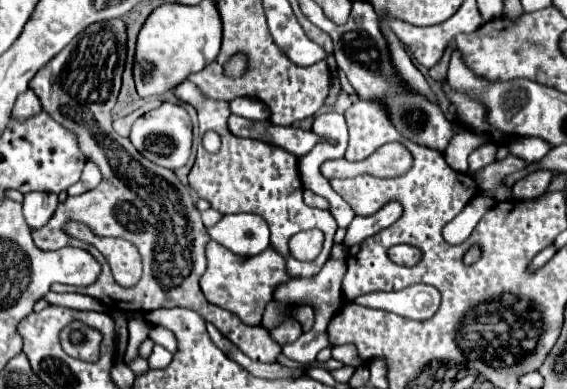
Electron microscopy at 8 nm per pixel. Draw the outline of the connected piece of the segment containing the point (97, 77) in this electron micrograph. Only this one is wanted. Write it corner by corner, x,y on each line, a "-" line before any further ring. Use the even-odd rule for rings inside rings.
107,20
107,22
97,22
93,26
87,26
81,34
77,34
77,38
73,38
73,42
69,42
53,60
49,60
29,82
29,88
37,94
37,98
41,100
43,110
61,126
73,130
73,134
77,134
77,142
81,142
81,152
85,152
85,158
95,162
103,174
103,180
97,188
79,194
78,196
68,196
64,202
59,202
53,218
41,228
41,230
31,230
33,242
37,248
41,250
59,250
63,246
73,246
87,250
98,262
103,266
103,272
99,276
99,280
88,286
87,288
77,288
77,286
63,286
63,284
55,284
51,286
53,292
79,292
79,294
87,294
99,302
103,302
111,312
117,314
125,314
125,312
151,312
157,308
167,308
167,306
183,306
189,308
197,314
201,314
201,318
205,322
211,322
213,326
217,326
217,330
221,334
225,334
225,338
229,338
243,354
247,354
253,360
259,362
275,362
275,356
281,354
281,346
275,344
267,330
261,326
247,326
243,324
237,316
233,316
229,310
223,310
219,306
213,306
205,300
201,288
199,288
199,276
205,272
205,244
209,242
207,230
201,224
201,212
195,210
189,188
183,186
177,176
167,170
161,168
153,162
149,162
147,158
143,158
133,144
129,142
129,138
121,138
117,136
117,132
113,132
111,128
111,108
117,102
117,94
121,88
121,74
123,74
123,64
125,64
125,22
123,20
-
67,220
81,220
85,222
95,234
99,236
117,236
117,238
125,238
131,244
137,246
141,258
143,258
143,276
137,282
137,286
133,286
131,290
123,290
115,280
109,267
105,264
105,258
97,258
97,249
79,240
73,240
69,236
65,236
61,232
61,224

